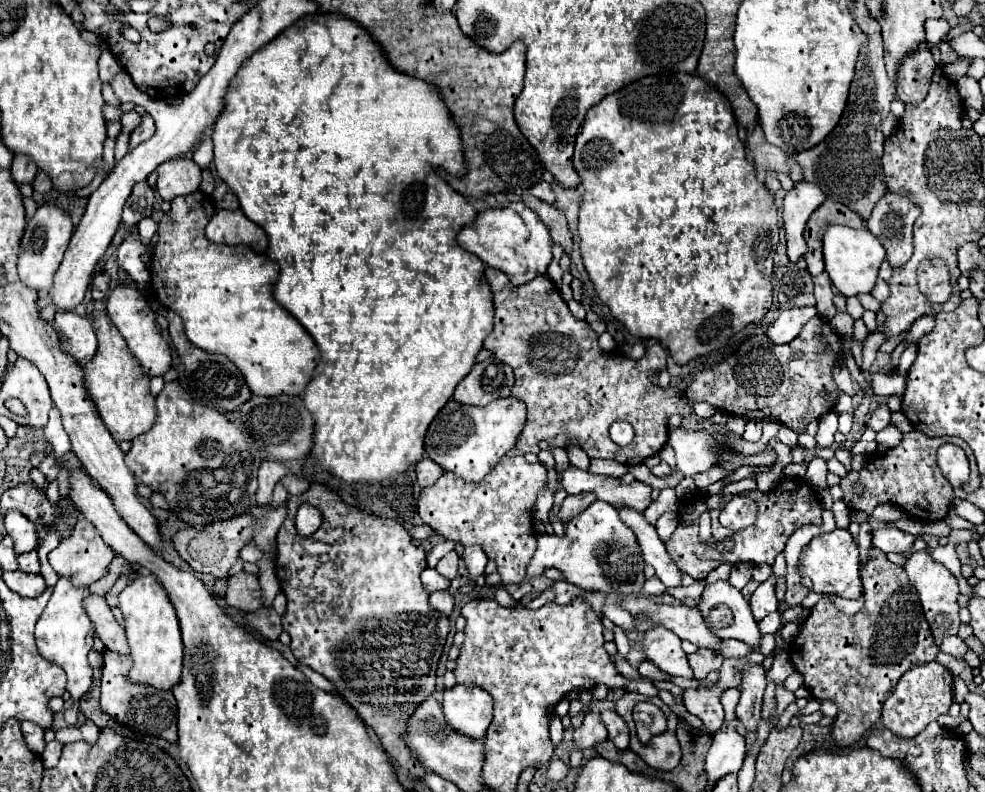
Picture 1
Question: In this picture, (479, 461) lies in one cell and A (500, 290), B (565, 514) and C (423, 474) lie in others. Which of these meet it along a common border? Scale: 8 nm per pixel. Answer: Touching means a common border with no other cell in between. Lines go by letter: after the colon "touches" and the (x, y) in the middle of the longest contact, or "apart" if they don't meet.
A: touches (525, 418)
B: apart
C: touches (435, 462)

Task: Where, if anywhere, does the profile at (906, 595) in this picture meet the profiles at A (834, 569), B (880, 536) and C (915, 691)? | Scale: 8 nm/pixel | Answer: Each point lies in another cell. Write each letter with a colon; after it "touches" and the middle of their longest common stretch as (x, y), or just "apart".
A: touches (860, 579)
B: touches (879, 549)
C: touches (897, 683)

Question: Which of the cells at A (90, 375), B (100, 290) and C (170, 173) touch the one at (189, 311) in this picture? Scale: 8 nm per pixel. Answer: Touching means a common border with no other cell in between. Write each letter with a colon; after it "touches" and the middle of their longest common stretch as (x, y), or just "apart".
A: apart
B: apart
C: touches (184, 194)

